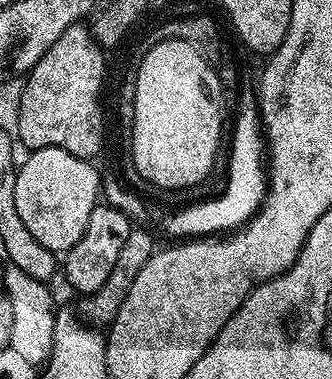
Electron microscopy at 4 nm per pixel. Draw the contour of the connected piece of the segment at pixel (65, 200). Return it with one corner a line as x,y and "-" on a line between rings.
60,147
31,151
28,159
18,164
16,205
21,220
33,237
47,248
54,248
55,235
67,235
71,226
82,224
85,212
101,199
101,171
94,162
77,157

